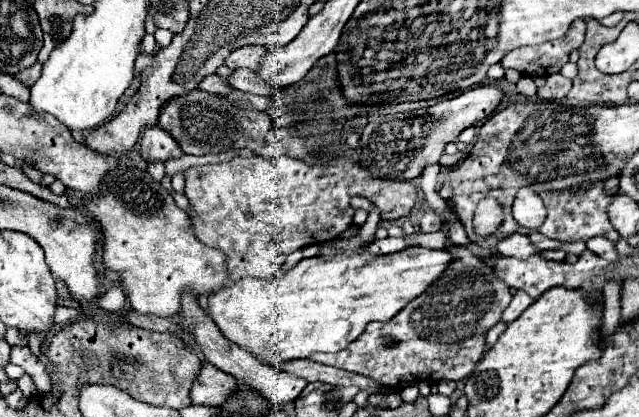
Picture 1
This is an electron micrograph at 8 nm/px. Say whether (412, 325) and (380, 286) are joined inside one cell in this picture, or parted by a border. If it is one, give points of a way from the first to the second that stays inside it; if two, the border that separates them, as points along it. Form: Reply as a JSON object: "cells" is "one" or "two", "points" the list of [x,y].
{"cells":"two","points":[[355,341],[370,323],[389,321],[403,308],[410,307],[409,302],[424,293],[442,275]]}

